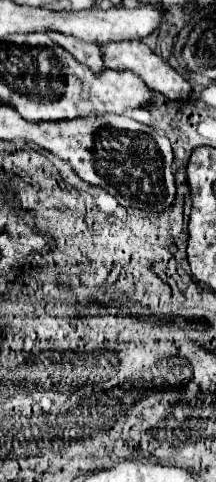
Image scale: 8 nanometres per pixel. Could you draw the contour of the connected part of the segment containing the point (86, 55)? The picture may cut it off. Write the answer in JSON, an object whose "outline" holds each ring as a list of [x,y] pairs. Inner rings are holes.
{"outline":[[[46,31],[50,35],[50,39],[54,43],[58,43],[60,47],[64,47],[68,53],[72,53],[80,63],[92,67],[92,71],[102,71],[104,69],[104,63],[102,63],[102,57],[100,57],[100,49],[96,43],[84,43],[80,39],[76,39],[74,35],[66,35],[66,33],[60,33],[60,31]]]}

